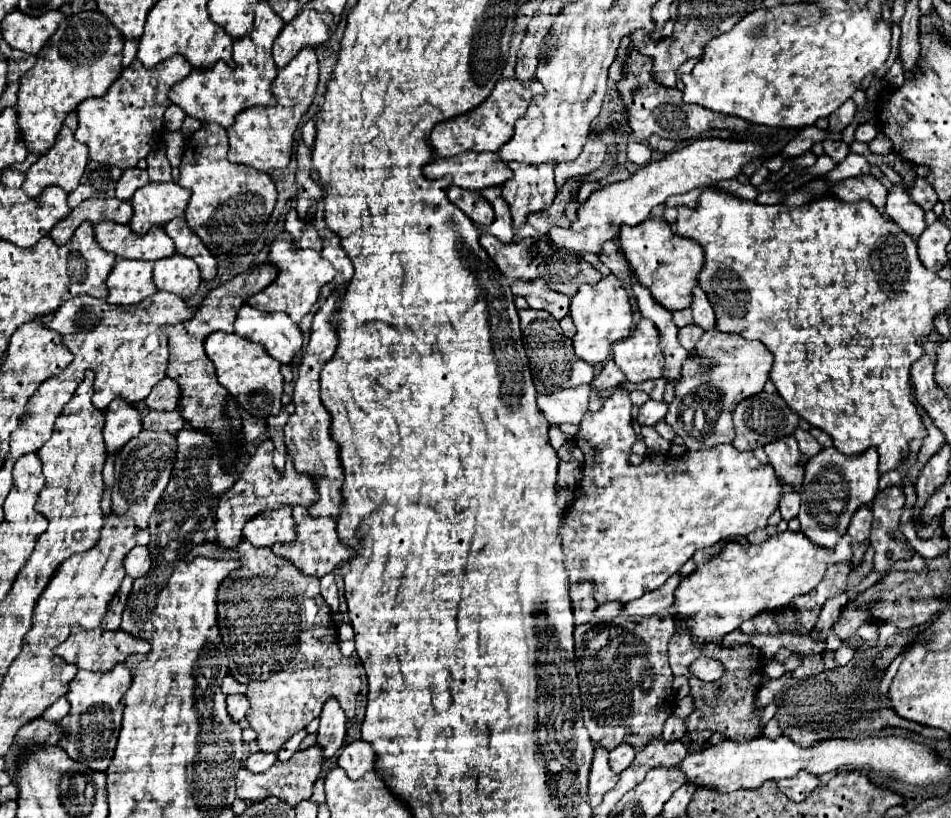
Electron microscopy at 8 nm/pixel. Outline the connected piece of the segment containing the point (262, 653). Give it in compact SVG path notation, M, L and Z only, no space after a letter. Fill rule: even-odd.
M242 540L236 548L222 548L214 542L200 544L190 550L190 556L210 556L210 558L238 558L242 568L236 570L218 594L218 624L222 630L222 642L228 646L230 654L230 674L248 686L246 698L250 702L246 720L256 730L258 748L262 752L278 752L294 732L306 728L316 716L320 716L324 702L334 696L348 716L354 718L356 696L360 692L360 668L354 658L344 658L336 640L336 624L332 622L330 610L320 596L320 580L314 576L300 574L298 568L286 558L278 558L268 546L256 548L250 542ZM304 596L314 598L316 610L306 610L304 614Z

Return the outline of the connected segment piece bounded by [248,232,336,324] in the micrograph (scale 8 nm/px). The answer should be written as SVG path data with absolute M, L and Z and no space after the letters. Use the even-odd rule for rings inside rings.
M280 232L280 236L270 242L266 264L274 266L278 270L278 276L268 288L250 296L248 304L262 312L286 312L296 324L302 320L304 314L308 314L312 310L312 306L320 298L322 286L332 282L336 276L334 266L328 260L324 260L320 256L320 252L296 248L296 244L288 232Z

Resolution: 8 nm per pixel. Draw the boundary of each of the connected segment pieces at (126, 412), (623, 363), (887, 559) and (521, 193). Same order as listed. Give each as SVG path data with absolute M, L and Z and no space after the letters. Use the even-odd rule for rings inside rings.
M114 398L106 408L106 426L104 426L104 442L108 452L120 450L130 438L134 438L142 430L140 412L136 406L128 404L122 398Z
M642 318L628 338L616 342L612 354L628 382L636 384L650 378L662 378L664 354L660 348L660 332L648 318Z
M888 486L878 492L872 504L874 530L870 534L870 546L874 548L874 570L888 572L888 568L900 560L914 556L914 550L906 546L900 528L900 514L904 506L902 486Z
M508 162L514 178L502 184L502 196L510 204L514 226L526 222L530 212L546 210L556 196L554 164Z

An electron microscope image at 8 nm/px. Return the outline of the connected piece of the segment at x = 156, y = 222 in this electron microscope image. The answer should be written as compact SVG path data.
M150 182L134 192L132 220L134 232L144 232L152 226L164 226L176 216L184 216L190 190L176 182Z

